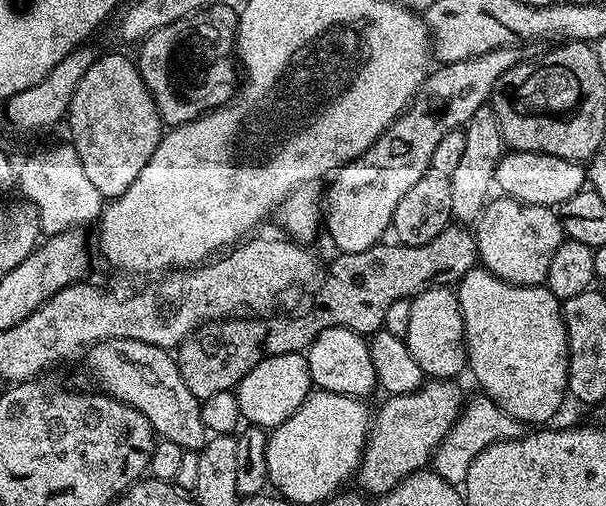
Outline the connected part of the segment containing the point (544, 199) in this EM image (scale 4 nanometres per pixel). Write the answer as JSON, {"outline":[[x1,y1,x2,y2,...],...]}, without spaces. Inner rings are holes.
{"outline":[[509,150,496,166,495,186,501,196,556,209,560,204,570,201,574,193,585,190,586,167,583,162,543,155,540,151]]}

